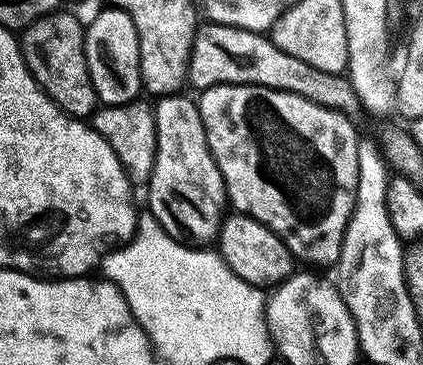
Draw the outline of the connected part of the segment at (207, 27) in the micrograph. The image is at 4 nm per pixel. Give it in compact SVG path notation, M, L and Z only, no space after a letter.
M210 21L204 24L204 27L202 24L196 30L195 40L191 45L191 60L187 65L187 83L195 86L196 92L222 83L248 83L251 87L297 93L335 111L347 113L350 112L351 103L353 107L351 81L346 74L334 75L313 69L313 65L306 61L301 61L290 53L281 53L281 49L277 49L277 45L266 34Z

